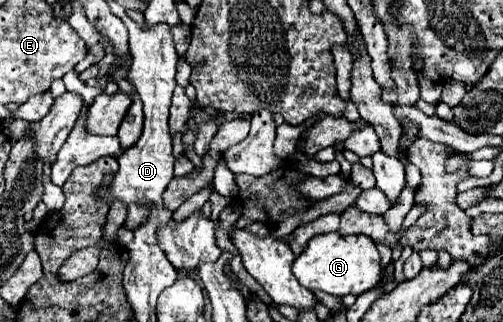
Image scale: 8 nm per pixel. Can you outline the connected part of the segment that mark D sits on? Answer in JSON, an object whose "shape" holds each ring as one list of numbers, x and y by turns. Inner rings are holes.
{"shape":[[127,18,125,26,129,28,129,48,133,56,129,80,141,96,143,110,145,110,145,124,143,124,141,138,117,158,119,170,113,174,111,184,101,184,97,188,95,200,107,204,119,200,125,206,135,202,161,206,161,194,173,178,173,164,175,164,175,158,171,154,171,134,169,134,167,120,169,120,171,94,175,90,175,66,179,56,175,52,167,24,159,24,145,32,139,30,139,26,135,22,129,22]]}

